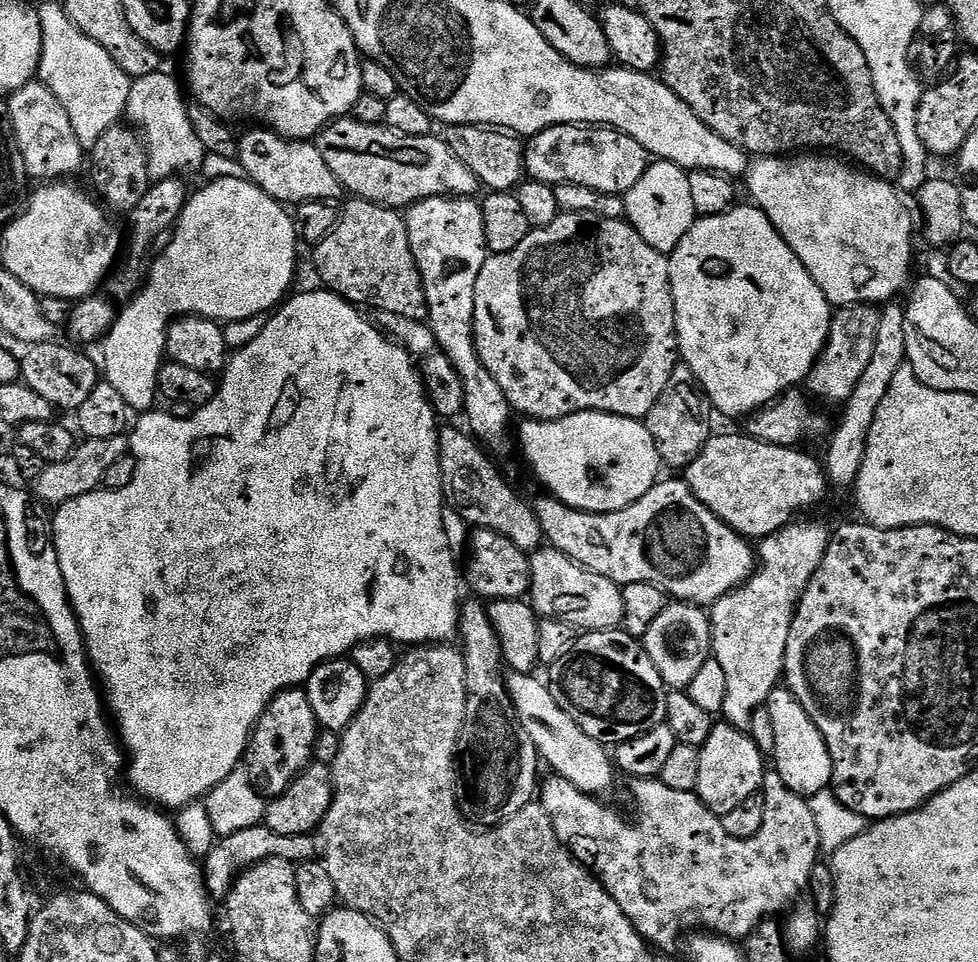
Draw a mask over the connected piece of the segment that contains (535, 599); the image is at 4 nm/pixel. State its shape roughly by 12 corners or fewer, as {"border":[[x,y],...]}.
{"border":[[551,546],[531,553],[530,603],[590,632],[624,623],[621,585]]}

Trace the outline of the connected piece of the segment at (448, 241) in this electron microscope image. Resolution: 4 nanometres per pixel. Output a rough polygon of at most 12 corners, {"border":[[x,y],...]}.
{"border":[[439,196],[403,213],[426,322],[466,390],[467,431],[508,444],[512,403],[476,349],[484,209]]}

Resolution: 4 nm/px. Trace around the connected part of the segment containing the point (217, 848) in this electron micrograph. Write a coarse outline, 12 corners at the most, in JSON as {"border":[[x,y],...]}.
{"border":[[263,822],[223,837],[202,860],[211,899],[266,859],[317,859],[315,835],[274,834]]}

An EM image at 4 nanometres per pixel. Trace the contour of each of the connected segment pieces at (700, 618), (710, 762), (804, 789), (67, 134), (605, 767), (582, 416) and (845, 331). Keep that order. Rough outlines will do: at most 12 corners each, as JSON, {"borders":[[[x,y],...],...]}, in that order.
{"borders":[[[672,602],[642,643],[669,690],[687,690],[712,654],[703,607]],[[727,722],[700,748],[696,795],[725,816],[761,791],[765,753]],[[787,687],[771,692],[774,771],[809,798],[832,783],[821,732]],[[33,80],[7,97],[29,177],[85,167],[70,114]],[[509,671],[536,753],[579,792],[611,786],[609,749],[536,674]],[[609,412],[523,421],[547,491],[617,512],[661,479],[639,420]],[[853,304],[832,329],[806,388],[847,402],[874,355],[881,309]]]}

